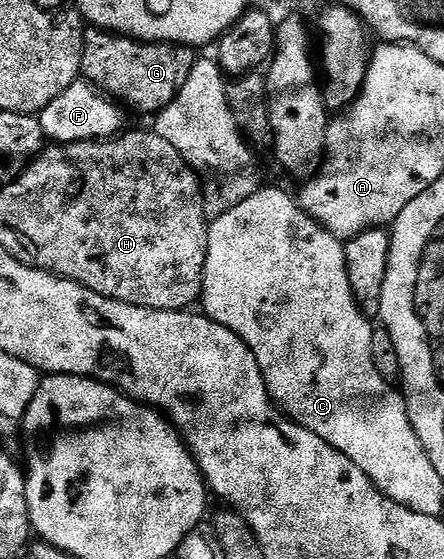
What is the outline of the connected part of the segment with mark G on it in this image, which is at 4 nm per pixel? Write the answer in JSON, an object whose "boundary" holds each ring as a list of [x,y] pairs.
{"boundary":[[[87,27],[83,31],[81,73],[100,93],[120,102],[128,101],[139,113],[158,115],[185,87],[185,79],[189,79],[189,71],[193,71],[197,60],[195,53],[186,45],[137,41],[121,33]]]}

